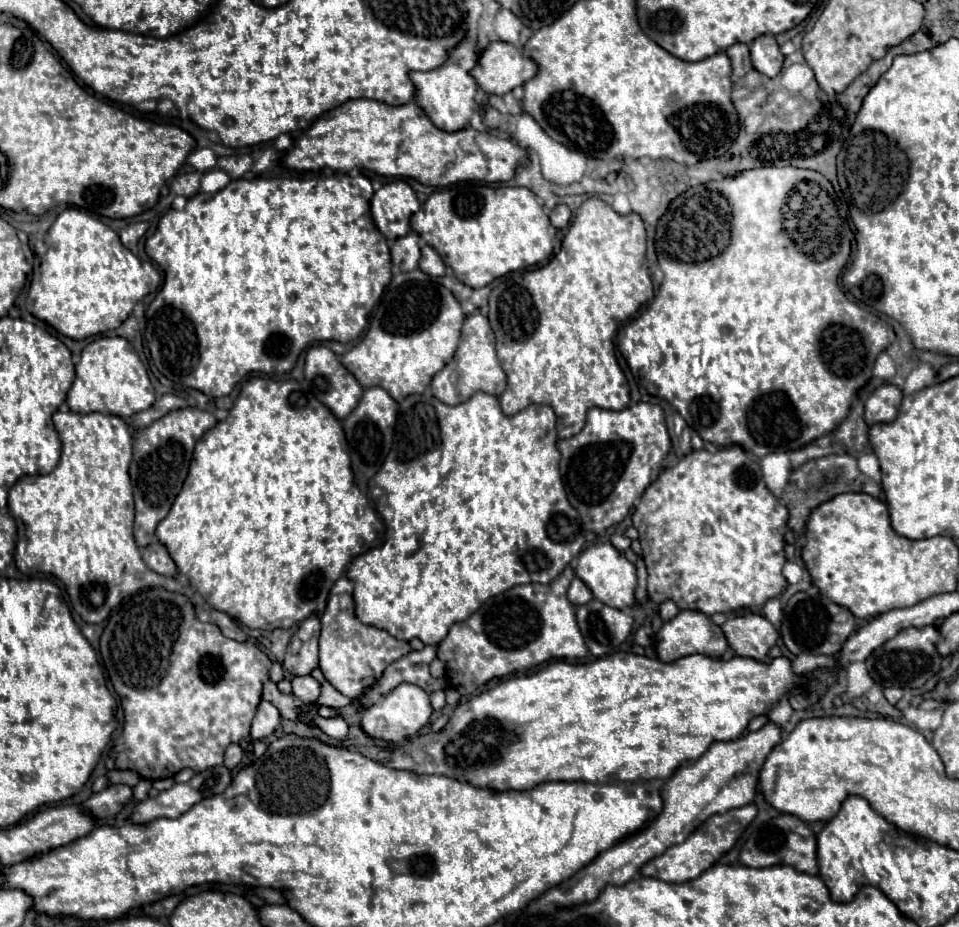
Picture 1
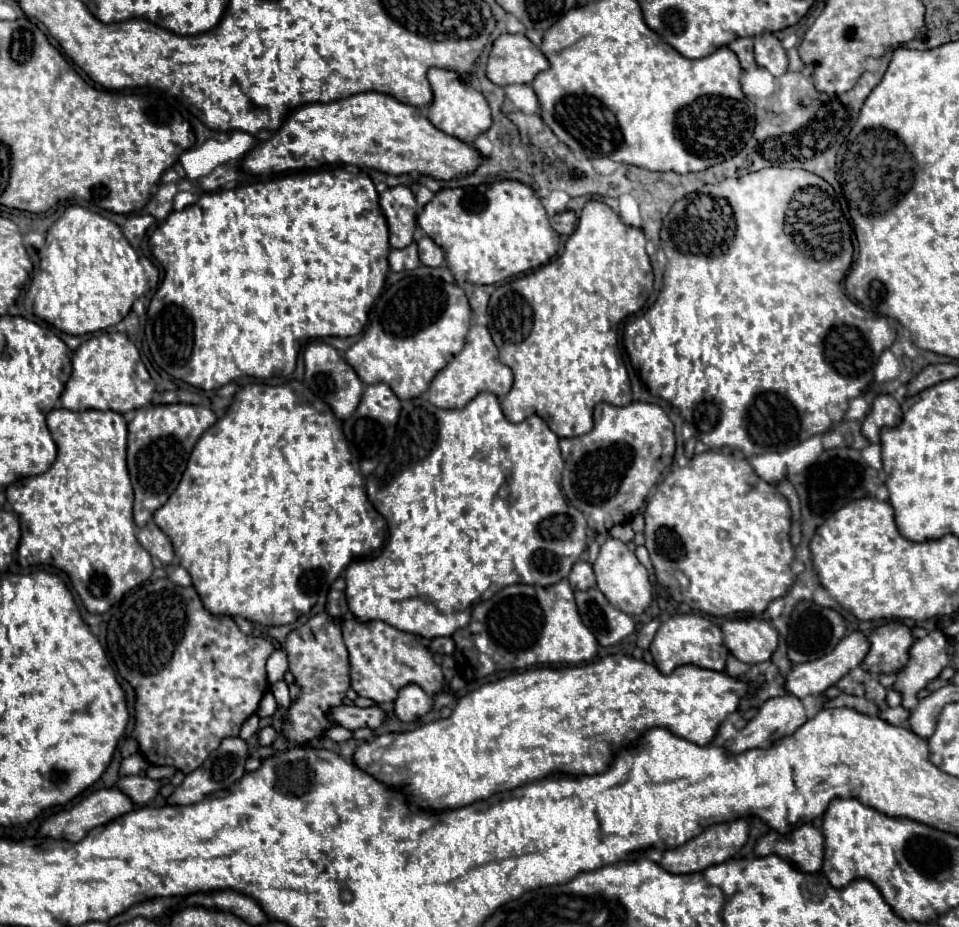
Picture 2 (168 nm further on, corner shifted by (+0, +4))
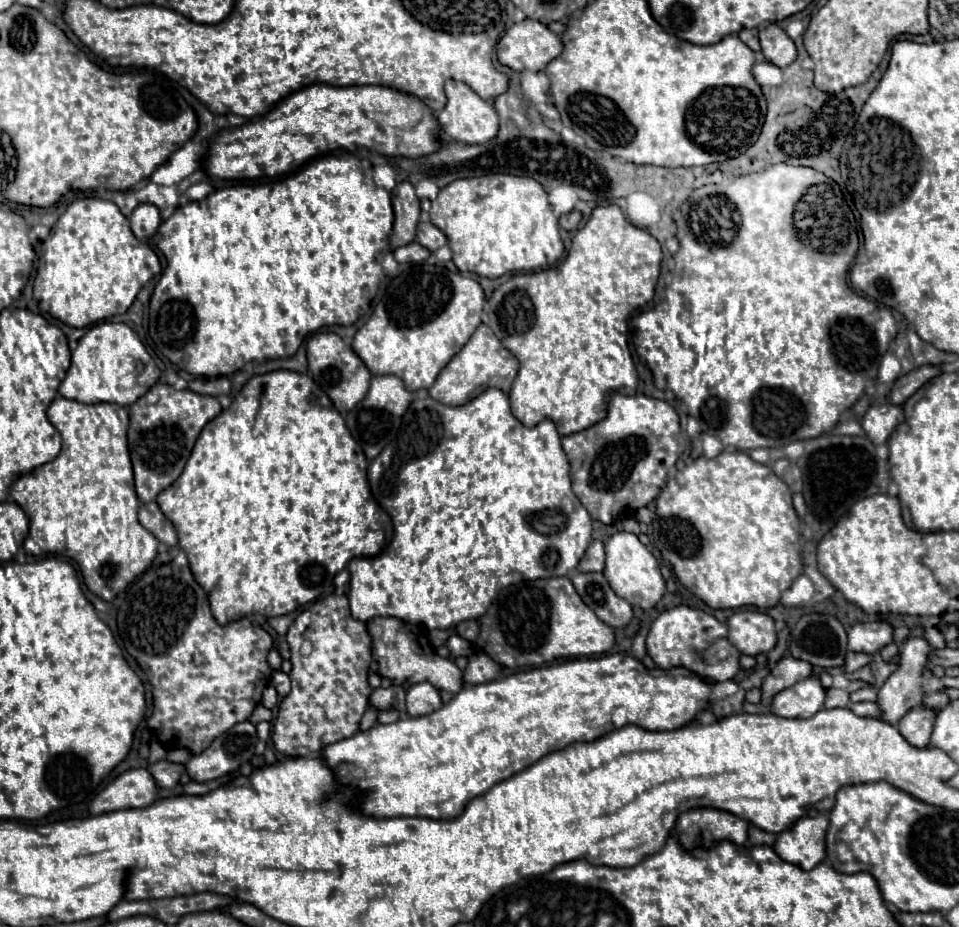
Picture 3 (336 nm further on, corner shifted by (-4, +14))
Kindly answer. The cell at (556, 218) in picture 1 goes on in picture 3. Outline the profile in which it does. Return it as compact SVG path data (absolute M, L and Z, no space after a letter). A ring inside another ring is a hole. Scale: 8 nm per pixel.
M571 212L571 214L565 214L563 218L559 218L559 224L561 224L561 228L563 230L567 230L567 232L571 232L571 230L577 230L579 226L581 226L581 212Z

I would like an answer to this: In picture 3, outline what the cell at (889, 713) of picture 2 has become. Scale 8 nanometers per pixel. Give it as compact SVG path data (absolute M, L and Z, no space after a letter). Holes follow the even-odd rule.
M859 702L859 704L851 704L849 710L857 716L869 716L869 718L879 718L881 710L875 702Z

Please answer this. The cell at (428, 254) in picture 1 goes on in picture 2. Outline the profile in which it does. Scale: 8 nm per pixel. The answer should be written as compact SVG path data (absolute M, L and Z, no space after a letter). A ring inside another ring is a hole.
M423 236L419 242L419 258L425 266L431 266L431 268L437 268L443 264L443 250L429 238L429 236Z

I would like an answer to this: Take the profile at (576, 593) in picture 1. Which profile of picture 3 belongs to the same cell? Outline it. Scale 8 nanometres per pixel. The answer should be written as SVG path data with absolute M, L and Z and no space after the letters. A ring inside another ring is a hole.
M593 540L587 554L579 562L579 572L601 572L605 568L605 546L601 540Z

